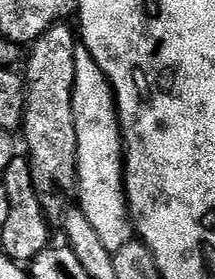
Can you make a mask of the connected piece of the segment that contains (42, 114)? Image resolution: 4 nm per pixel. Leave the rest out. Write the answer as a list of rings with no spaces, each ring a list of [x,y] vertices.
[[[69,23],[53,24],[29,49],[30,61],[26,64],[24,79],[26,82],[26,119],[24,121],[24,148],[30,151],[30,169],[28,175],[34,182],[34,189],[42,202],[47,217],[61,217],[64,212],[62,200],[54,193],[54,183],[58,176],[73,177],[78,171],[78,139],[76,138],[76,118],[74,117],[74,79],[76,78],[76,46],[79,37],[69,28]]]

